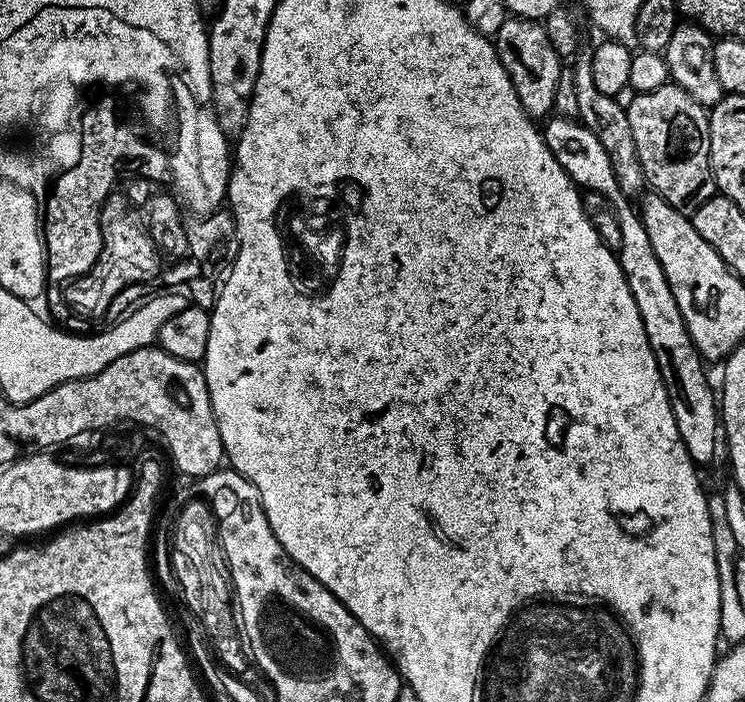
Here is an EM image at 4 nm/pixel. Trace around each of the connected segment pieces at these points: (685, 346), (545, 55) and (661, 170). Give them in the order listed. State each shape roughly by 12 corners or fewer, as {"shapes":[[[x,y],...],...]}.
{"shapes":[[[579,119],[546,146],[573,184],[612,203],[634,294],[682,446],[710,463],[718,396],[610,154]],[[502,22],[494,43],[526,114],[554,112],[562,57],[543,23]],[[669,82],[627,109],[655,195],[717,195],[709,113]]]}

